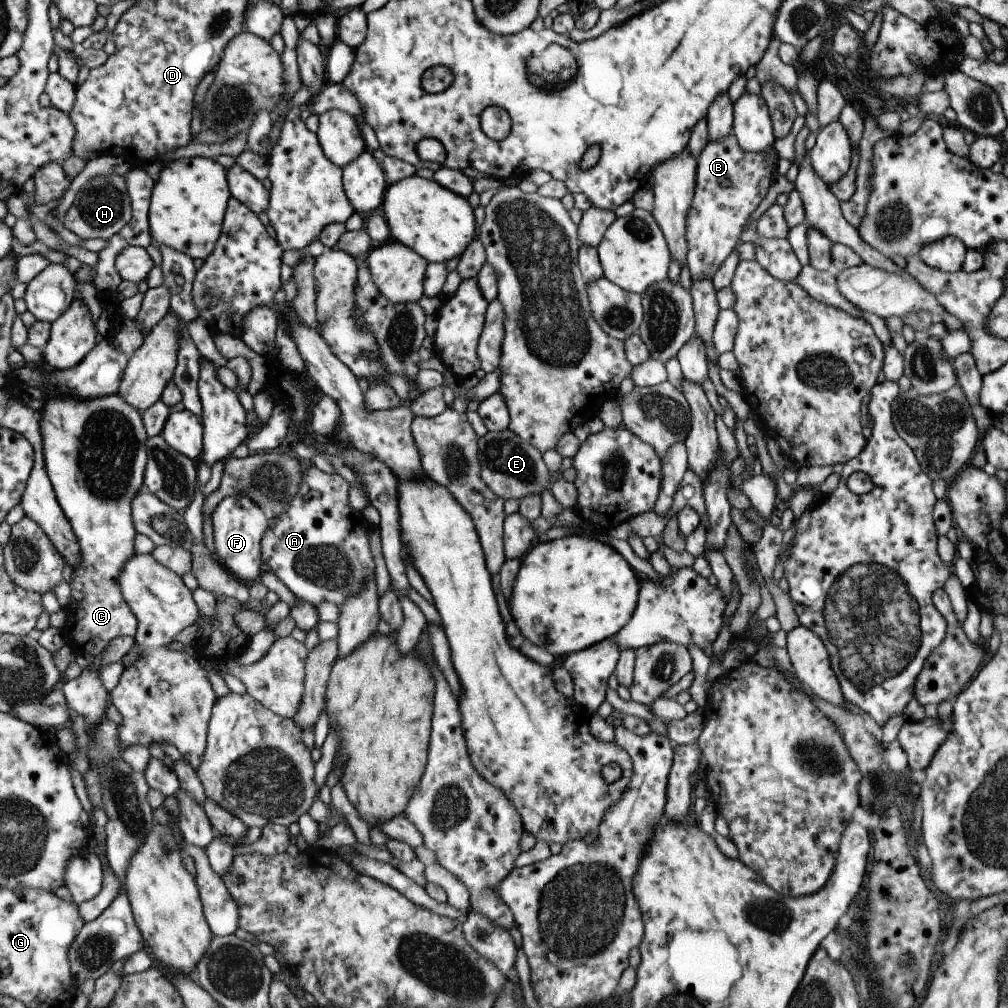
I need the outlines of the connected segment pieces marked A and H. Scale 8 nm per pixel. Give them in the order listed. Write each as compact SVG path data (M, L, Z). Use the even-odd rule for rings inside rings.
M313 464L303 465L302 481L298 491L289 502L285 512L270 519L266 531L261 535L260 557L263 566L267 566L295 598L303 599L317 608L323 601L341 604L346 596L360 591L364 580L373 577L374 562L368 547L368 529L357 523L358 511L349 509L347 505L346 486L335 473L326 473Z
M125 174L100 175L90 178L82 186L82 191L76 192L63 226L81 239L101 238L108 241L125 228L133 217L134 208Z

